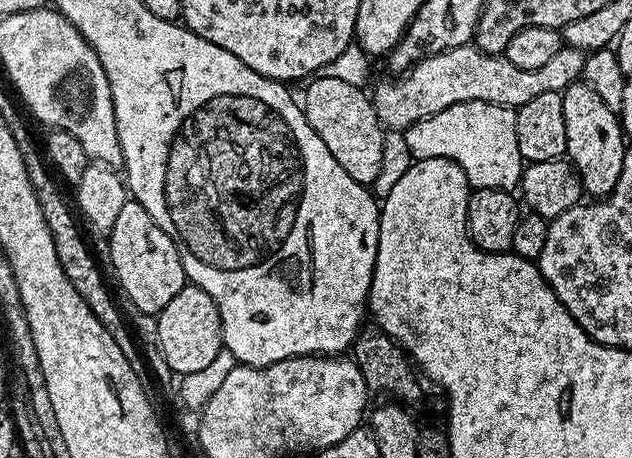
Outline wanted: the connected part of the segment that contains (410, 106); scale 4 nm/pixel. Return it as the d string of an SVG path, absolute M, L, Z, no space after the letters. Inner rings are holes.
M465 44L440 54L432 54L419 64L413 64L407 72L397 77L398 81L386 80L372 91L374 109L383 129L405 130L424 118L436 115L448 106L460 102L488 102L505 108L518 109L524 102L532 102L540 94L563 92L569 84L579 83L586 68L587 53L578 48L563 47L540 70L520 70L512 66L505 55L481 52L476 46Z

